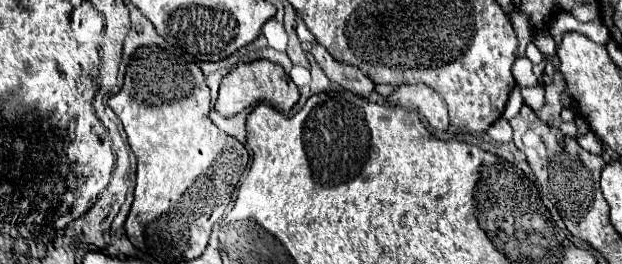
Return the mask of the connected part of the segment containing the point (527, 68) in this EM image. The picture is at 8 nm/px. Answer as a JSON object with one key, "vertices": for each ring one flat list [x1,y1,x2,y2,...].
{"vertices":[[522,56,522,58,518,58,518,60,514,62,512,74,514,74,516,84,518,84,520,88,522,88,522,86,536,86,536,76,534,76,534,72,532,72,532,62,530,62,526,56]]}

